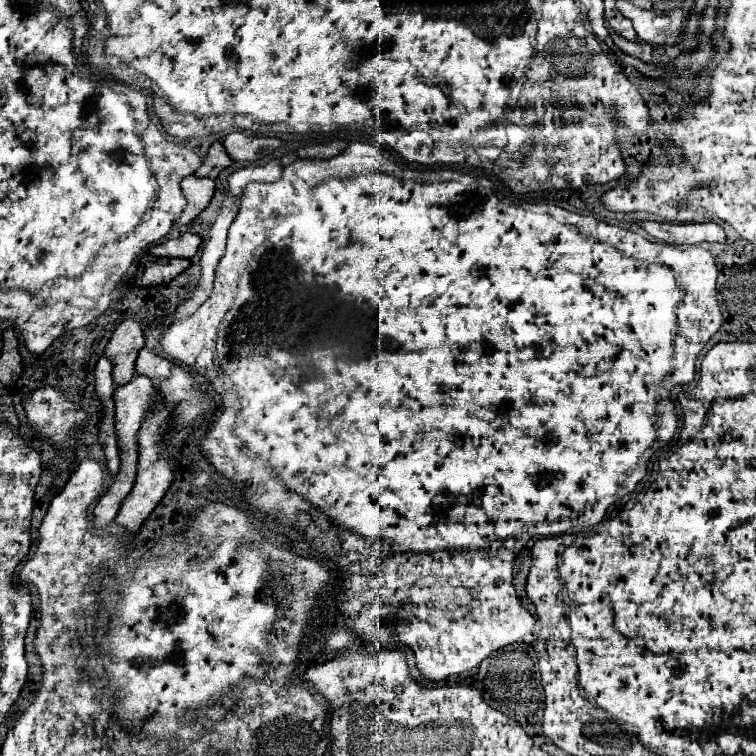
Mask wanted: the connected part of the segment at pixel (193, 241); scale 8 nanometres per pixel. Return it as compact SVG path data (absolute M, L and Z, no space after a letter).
M182 234L178 238L170 238L164 240L156 246L152 246L148 252L152 256L168 256L168 258L194 258L194 254L198 252L200 246L200 236L196 234Z

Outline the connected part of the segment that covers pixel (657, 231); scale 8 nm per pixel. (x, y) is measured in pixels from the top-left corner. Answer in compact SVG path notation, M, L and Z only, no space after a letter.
M648 222L648 234L670 244L700 244L700 242L726 242L722 226L716 222L706 224L670 224Z

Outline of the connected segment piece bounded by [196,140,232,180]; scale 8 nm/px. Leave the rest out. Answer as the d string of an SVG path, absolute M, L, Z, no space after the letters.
M216 140L216 142L210 146L210 150L208 150L204 162L202 162L202 166L196 170L196 176L198 176L198 178L212 178L212 180L216 180L216 176L218 176L226 166L230 166L230 164L232 164L232 160L230 160L230 156L226 154L222 142Z

